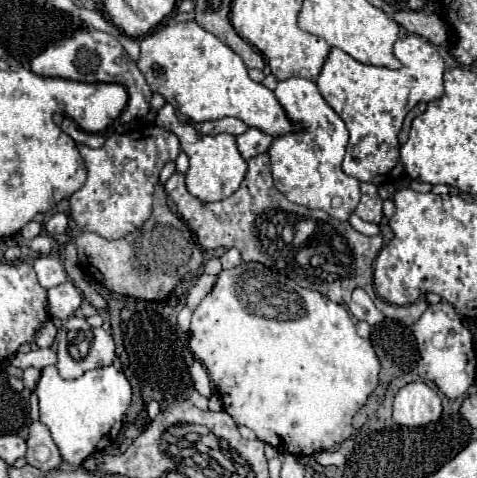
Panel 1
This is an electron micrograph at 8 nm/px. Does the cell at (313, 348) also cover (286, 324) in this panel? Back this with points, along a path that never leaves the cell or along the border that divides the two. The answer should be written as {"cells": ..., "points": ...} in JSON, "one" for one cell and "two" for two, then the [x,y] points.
{"cells":"one","points":[[312,349]]}

